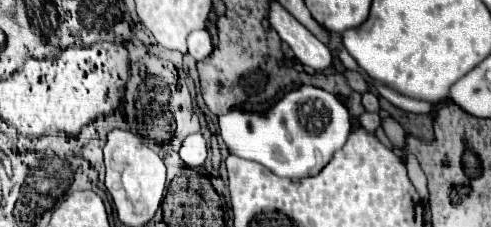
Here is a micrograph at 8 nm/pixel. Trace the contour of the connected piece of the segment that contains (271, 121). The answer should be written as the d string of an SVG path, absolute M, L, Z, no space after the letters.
M301 86L287 92L265 114L241 110L221 114L219 128L231 154L259 162L281 178L299 180L317 176L325 168L327 160L333 158L339 148L343 148L351 132L351 116L337 96L315 86Z

